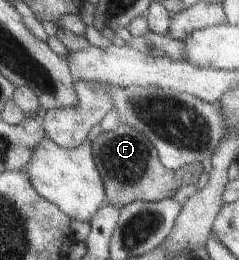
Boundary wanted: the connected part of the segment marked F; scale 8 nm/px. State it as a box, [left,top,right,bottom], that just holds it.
[90,123,203,207]

